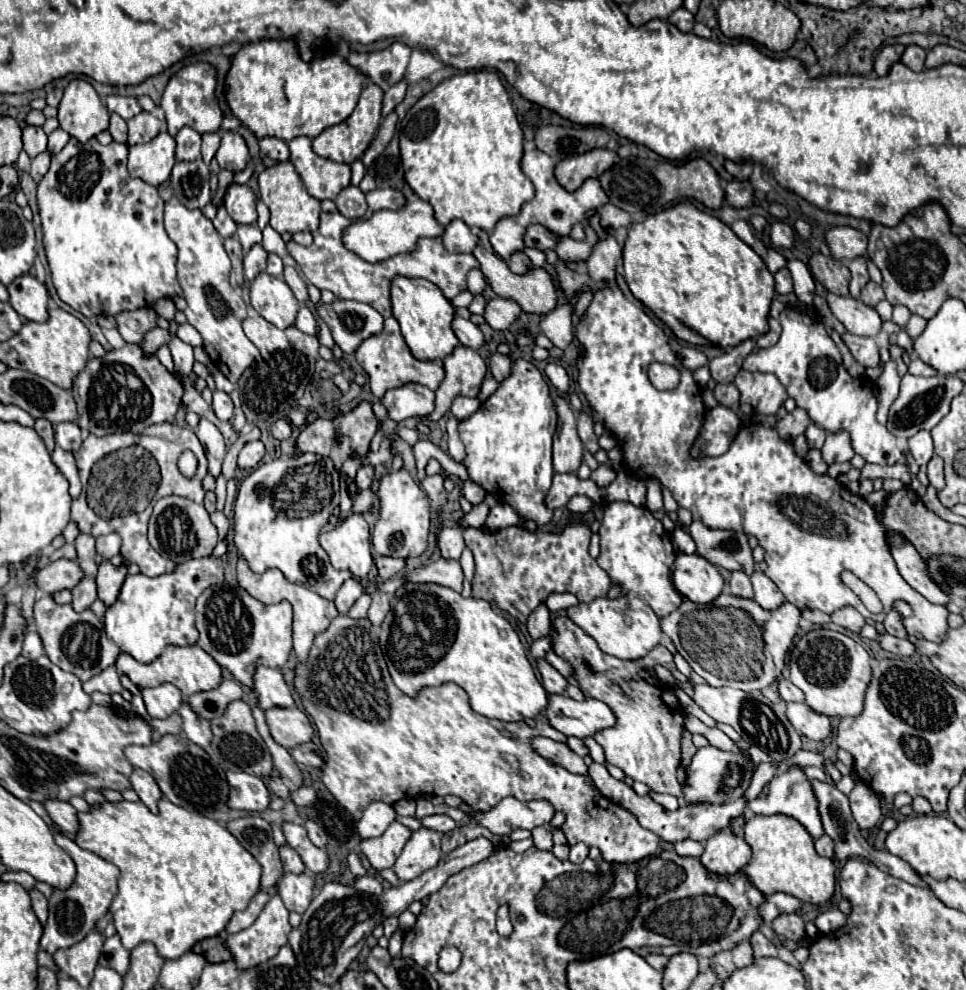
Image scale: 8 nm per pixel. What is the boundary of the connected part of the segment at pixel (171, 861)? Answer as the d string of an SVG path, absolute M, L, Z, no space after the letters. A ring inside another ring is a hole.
M160 799L160 811L154 815L142 801L118 801L98 803L86 813L78 813L76 843L114 863L120 869L118 895L110 905L116 933L126 949L150 941L156 945L162 959L180 959L198 941L216 937L234 911L244 911L250 899L260 889L260 865L258 861L222 827L218 821L204 815L190 813L188 809Z

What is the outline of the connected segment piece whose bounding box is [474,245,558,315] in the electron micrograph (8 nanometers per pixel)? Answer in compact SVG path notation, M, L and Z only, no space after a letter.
M480 245L476 247L474 257L480 261L480 271L484 273L488 285L492 287L492 291L494 291L498 297L502 297L502 299L510 299L510 301L518 303L520 309L522 309L524 313L546 315L546 313L550 313L550 311L556 309L558 289L556 289L556 281L554 281L554 277L552 277L548 271L544 271L544 269L540 269L540 267L532 267L532 269L528 269L528 271L522 273L522 275L512 273L502 257L498 257L496 253L486 251L486 249L480 247Z

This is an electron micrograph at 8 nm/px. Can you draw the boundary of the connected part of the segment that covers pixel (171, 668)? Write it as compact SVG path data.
M172 645L152 663L138 663L132 655L120 653L114 667L116 667L118 675L128 675L128 679L138 687L158 687L162 683L172 683L182 691L184 697L190 697L198 691L214 689L214 687L218 687L218 683L222 679L222 667L198 645L188 645L188 647Z

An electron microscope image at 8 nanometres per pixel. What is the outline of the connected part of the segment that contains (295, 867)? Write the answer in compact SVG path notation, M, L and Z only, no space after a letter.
M282 845L278 847L282 863L284 863L284 871L304 871L304 863L300 859L300 855L290 847L290 845Z

